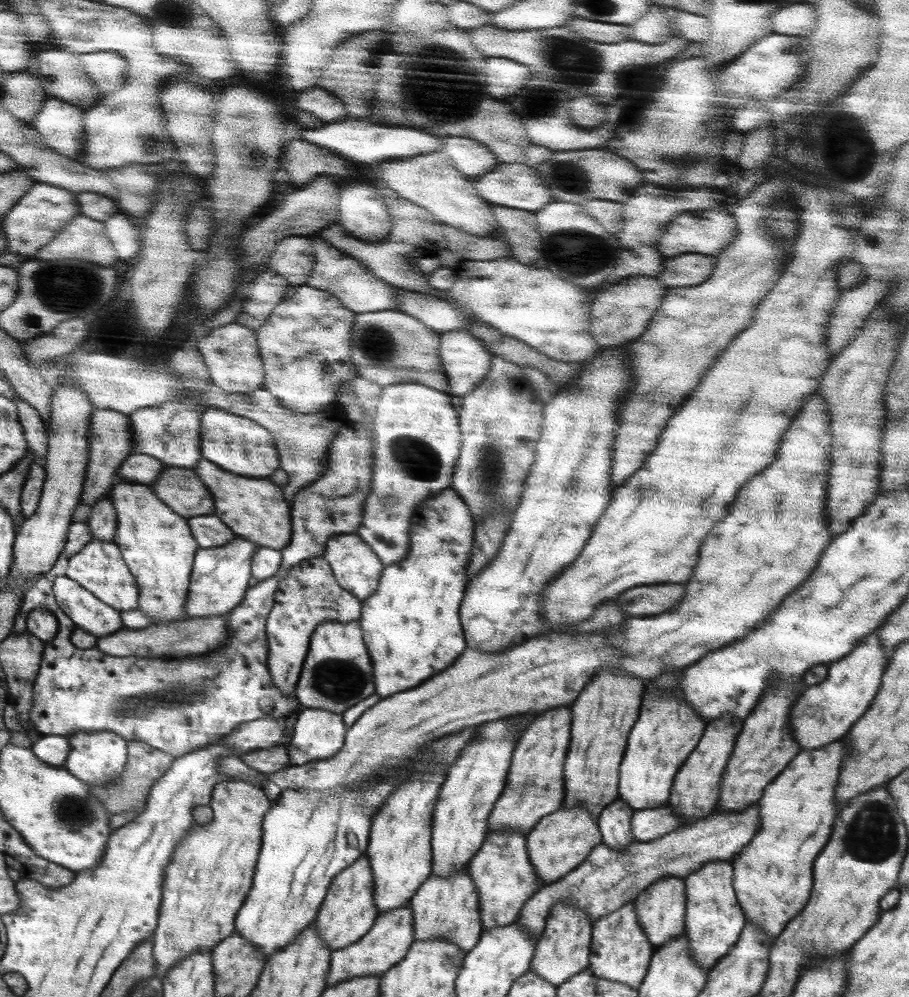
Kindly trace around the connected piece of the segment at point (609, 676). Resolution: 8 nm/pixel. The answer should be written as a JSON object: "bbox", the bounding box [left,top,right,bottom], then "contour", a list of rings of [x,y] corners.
{"bbox":[563,669,644,822],"contour":[[[620,669],[600,670],[600,678],[587,686],[588,690],[584,690],[584,694],[572,704],[572,710],[576,710],[576,726],[571,726],[571,746],[564,769],[566,800],[563,807],[584,807],[599,822],[599,814],[620,798],[620,767],[634,722],[639,718],[638,712],[642,712],[644,680],[628,676]]]}

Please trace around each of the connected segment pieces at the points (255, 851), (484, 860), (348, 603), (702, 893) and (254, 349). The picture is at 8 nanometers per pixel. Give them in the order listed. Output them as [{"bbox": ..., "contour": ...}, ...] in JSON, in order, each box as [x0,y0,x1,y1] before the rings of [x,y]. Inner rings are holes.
[{"bbox":[155,779,274,980],"contour":[[[234,779],[220,782],[216,786],[212,805],[216,820],[208,825],[196,824],[192,832],[184,837],[184,841],[180,841],[180,846],[172,857],[172,864],[168,865],[163,912],[155,934],[155,955],[159,962],[158,976],[163,980],[186,957],[206,949],[215,949],[224,939],[237,931],[236,920],[240,909],[246,904],[248,894],[251,893],[255,868],[263,848],[263,820],[274,803],[264,794],[260,786]]]},{"bbox":[467,829,546,931],"contour":[[[502,829],[487,833],[482,848],[467,866],[482,900],[483,931],[503,927],[518,920],[523,906],[535,897],[546,883],[538,875],[527,849],[527,835],[522,831]]]},{"bbox":[266,556,363,700],"contour":[[[323,556],[294,566],[276,589],[275,606],[266,624],[267,642],[270,644],[267,662],[275,686],[288,698],[297,700],[296,686],[316,626],[330,621],[358,621],[362,617],[362,608],[363,601],[339,585],[331,564]]]},{"bbox":[686,861,746,972],"contour":[[[712,861],[686,876],[686,934],[694,959],[707,972],[735,948],[746,922],[734,887],[735,869],[730,861]]]},{"bbox":[200,322,264,393],"contour":[[[240,322],[228,323],[202,336],[200,350],[204,353],[213,382],[233,393],[251,393],[264,386],[264,362],[260,356],[259,335]]]}]

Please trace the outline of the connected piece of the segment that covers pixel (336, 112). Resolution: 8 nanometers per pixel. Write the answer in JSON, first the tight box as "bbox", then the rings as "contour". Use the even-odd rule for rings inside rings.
{"bbox":[296,87,346,122],"contour":[[[312,87],[312,90],[302,92],[302,96],[296,98],[296,106],[306,112],[312,112],[324,122],[340,120],[342,116],[346,116],[344,103],[335,95],[319,87]]]}

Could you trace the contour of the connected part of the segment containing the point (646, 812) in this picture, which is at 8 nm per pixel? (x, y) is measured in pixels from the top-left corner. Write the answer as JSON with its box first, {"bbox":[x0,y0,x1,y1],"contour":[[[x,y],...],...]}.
{"bbox":[631,803,683,843],"contour":[[[668,803],[656,808],[637,810],[631,821],[635,840],[643,843],[659,840],[683,825],[683,818]]]}

